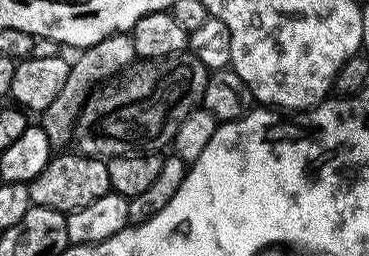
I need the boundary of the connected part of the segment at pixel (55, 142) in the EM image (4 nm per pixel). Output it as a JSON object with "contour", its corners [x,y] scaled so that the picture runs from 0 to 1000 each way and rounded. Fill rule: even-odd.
{"contour":[[[352,129],[295,141],[263,172],[233,184],[222,207],[228,211],[214,230],[192,242],[192,277],[176,313],[176,344],[165,344],[165,359],[154,359],[154,391],[144,391],[144,406],[133,406],[133,422],[111,434],[117,512],[122,531],[133,531],[133,563],[141,590],[149,594],[179,590],[190,574],[182,570],[190,555],[195,566],[225,418],[238,410],[241,387],[260,363],[263,344],[298,324],[314,297],[331,293],[369,238]]]}

